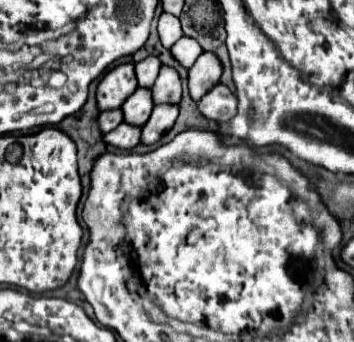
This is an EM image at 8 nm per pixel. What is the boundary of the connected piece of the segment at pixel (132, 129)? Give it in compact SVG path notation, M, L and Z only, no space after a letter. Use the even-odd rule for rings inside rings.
M123 122L105 136L105 142L117 148L133 148L141 140L141 130L141 126L127 126L127 122Z

